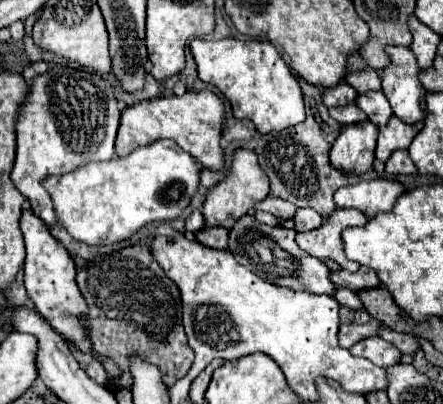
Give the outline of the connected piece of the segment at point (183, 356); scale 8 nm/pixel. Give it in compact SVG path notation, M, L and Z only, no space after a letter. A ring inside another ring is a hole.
M134 244L118 252L90 260L76 276L80 292L88 302L88 328L92 346L98 354L110 356L124 372L118 378L120 388L130 388L132 376L128 374L130 354L140 354L144 360L156 364L164 380L178 380L194 362L194 352L182 328L180 292L154 260L148 244ZM126 316L126 318L108 318ZM128 318L140 318L128 320Z

